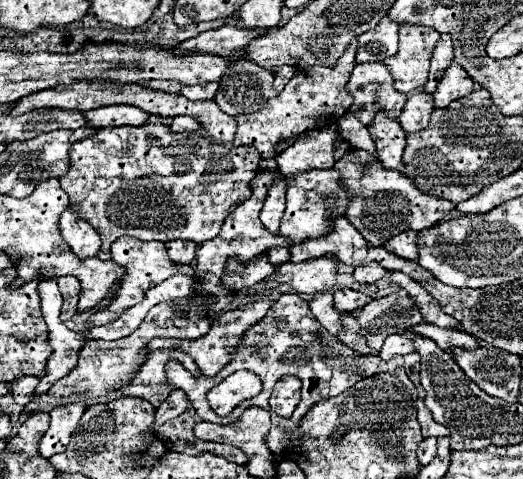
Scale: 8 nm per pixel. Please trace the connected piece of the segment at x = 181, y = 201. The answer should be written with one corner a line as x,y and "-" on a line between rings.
147,122
143,126
119,126
119,128
113,128
113,126
107,126
107,128
97,128
95,136
89,136
89,138
83,138
79,140
75,146
69,148
69,172
63,174
59,178
61,182
61,188
69,194
71,198
71,206
81,214
83,220
87,220
101,236
101,250
97,254
99,260
109,260
109,246
119,238
119,236
133,236
133,238
139,238
139,240
159,240
159,242
169,242
169,240
191,240
191,242
205,242
205,240
211,240
219,234
225,218
229,216
231,208
243,200
247,200
251,196
251,176
255,176
255,170
259,166
259,152
255,152
255,148
251,146
233,146
233,144
215,144
211,142
207,136
203,134
183,133
175,134
171,132
171,128
167,124
161,124
161,122

